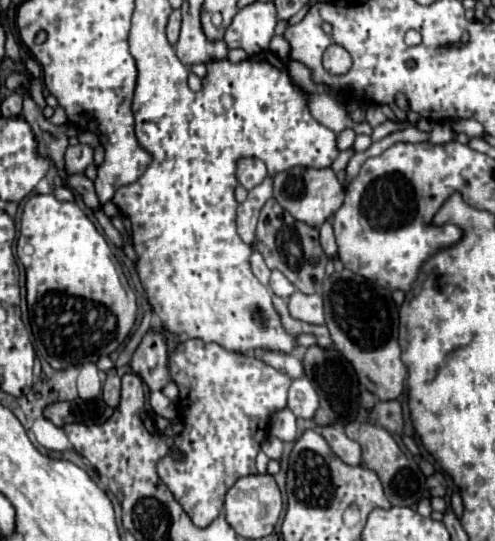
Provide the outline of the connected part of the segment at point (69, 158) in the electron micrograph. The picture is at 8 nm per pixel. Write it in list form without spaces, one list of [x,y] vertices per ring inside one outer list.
[[[70,145],[64,153],[64,171],[68,175],[76,175],[76,173],[84,173],[84,169],[92,163],[92,155],[94,151],[88,145]]]

